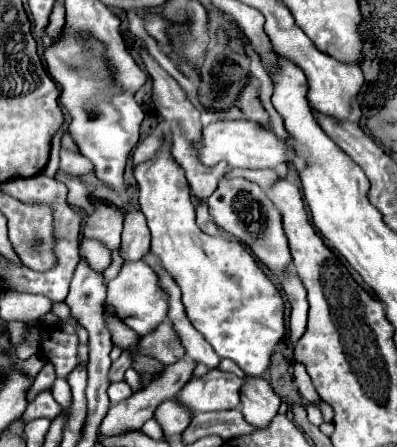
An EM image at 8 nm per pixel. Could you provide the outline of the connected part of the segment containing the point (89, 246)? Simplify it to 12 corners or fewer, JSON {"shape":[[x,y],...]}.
{"shape":[[82,237],[80,255],[96,273],[112,263],[110,249],[98,239]]}

